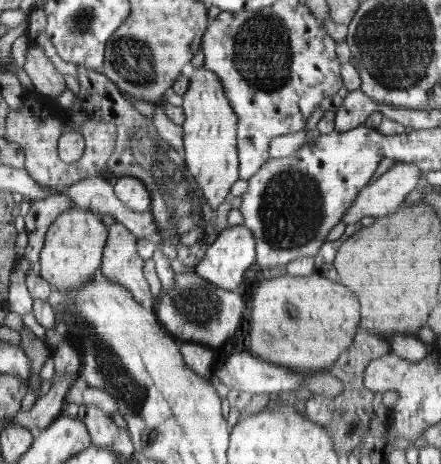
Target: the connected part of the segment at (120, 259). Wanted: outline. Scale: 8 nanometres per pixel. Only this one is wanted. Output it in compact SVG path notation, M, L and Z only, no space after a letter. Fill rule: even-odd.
M116 222L108 228L101 259L101 273L119 283L137 303L151 299L151 287L143 274L143 258L137 253L137 237L125 225Z

